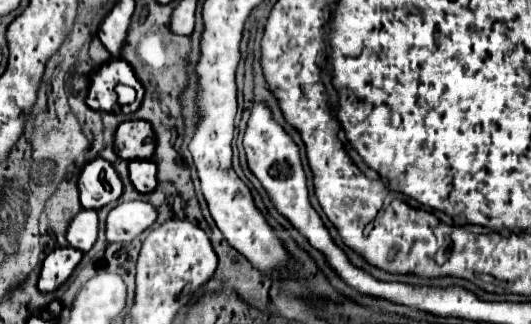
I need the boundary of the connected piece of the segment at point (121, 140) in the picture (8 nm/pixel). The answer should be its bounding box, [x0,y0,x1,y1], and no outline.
[115,120,155,160]

